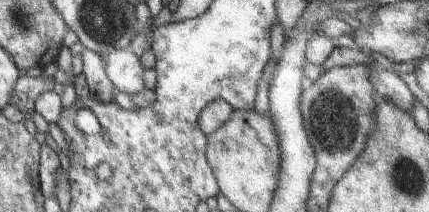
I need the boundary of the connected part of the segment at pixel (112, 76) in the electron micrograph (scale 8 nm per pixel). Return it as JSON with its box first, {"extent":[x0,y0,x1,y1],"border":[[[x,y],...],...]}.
{"extent":[100,49,145,95],"border":[[[110,49],[100,54],[100,58],[103,59],[103,73],[114,89],[127,95],[145,89],[143,86],[145,69],[133,49]]]}

